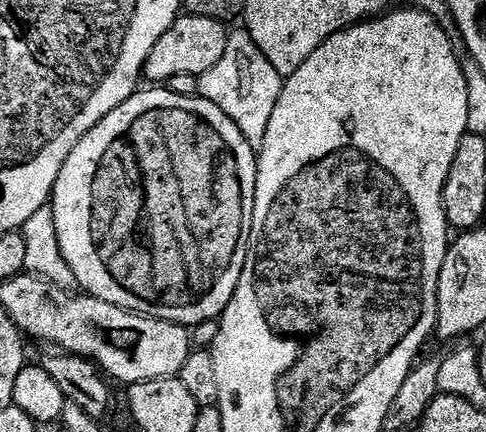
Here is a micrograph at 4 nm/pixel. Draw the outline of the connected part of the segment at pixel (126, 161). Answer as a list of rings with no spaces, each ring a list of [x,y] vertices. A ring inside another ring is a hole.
[[[145,88],[138,89],[137,93],[132,94],[126,102],[119,104],[119,108],[115,108],[105,119],[103,119],[102,122],[95,124],[95,128],[91,128],[91,132],[87,132],[87,136],[83,136],[79,140],[79,144],[75,144],[71,156],[67,156],[67,160],[63,164],[63,168],[57,177],[57,182],[53,186],[51,205],[54,212],[55,232],[58,234],[62,263],[67,267],[67,270],[69,268],[70,272],[73,273],[74,280],[85,289],[82,291],[84,291],[88,297],[98,298],[107,304],[115,304],[119,308],[130,310],[132,314],[144,314],[146,318],[162,318],[164,322],[173,322],[177,326],[194,328],[193,326],[201,326],[204,322],[211,321],[210,323],[212,323],[214,320],[220,319],[221,314],[227,308],[227,304],[235,292],[235,288],[239,284],[239,276],[243,272],[243,264],[247,260],[247,248],[249,247],[251,224],[253,223],[258,155],[249,147],[249,141],[239,132],[239,128],[235,128],[235,124],[230,120],[230,118],[228,118],[228,116],[226,116],[218,106],[208,102],[207,99],[200,96],[194,96],[191,98],[188,98],[187,96],[179,96],[167,88],[149,89],[153,90],[145,90]]]

